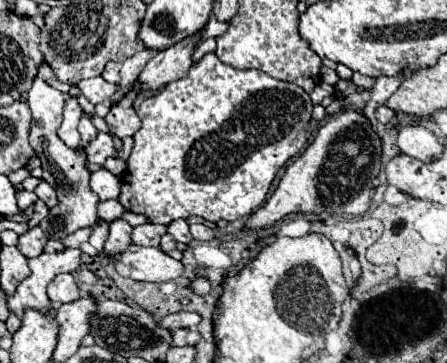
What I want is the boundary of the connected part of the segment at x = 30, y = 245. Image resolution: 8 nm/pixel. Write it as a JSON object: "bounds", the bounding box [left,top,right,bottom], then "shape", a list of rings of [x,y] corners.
{"bounds":[16,227,48,257],"shape":[[[32,227],[32,229],[28,229],[26,233],[22,233],[18,237],[18,245],[16,247],[26,257],[38,257],[42,253],[46,241],[48,241],[48,237],[44,235],[44,231],[40,227]]]}

